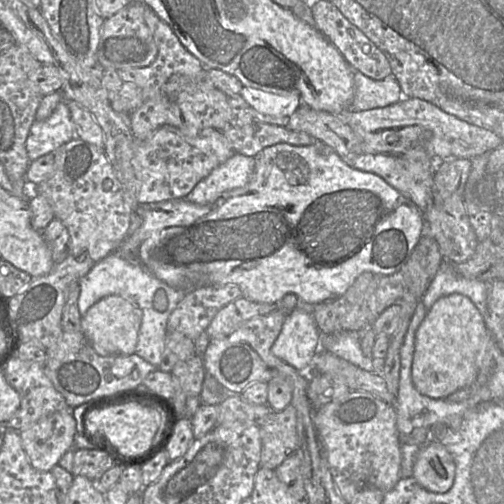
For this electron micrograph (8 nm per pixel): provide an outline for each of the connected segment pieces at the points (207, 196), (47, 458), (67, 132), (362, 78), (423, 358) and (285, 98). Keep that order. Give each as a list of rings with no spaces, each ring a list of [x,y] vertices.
[[[235,153],[201,180],[185,200],[197,205],[212,203],[223,194],[245,186],[254,167],[255,158]]]
[[[66,408],[20,431],[19,435],[22,447],[32,467],[38,471],[49,472],[58,465],[58,462],[67,451],[74,448],[76,420],[71,412],[71,408]]]
[[[60,101],[44,121],[34,122],[26,140],[30,162],[47,154],[54,154],[61,146],[75,138],[75,128],[66,101]]]
[[[353,71],[354,97],[349,109],[365,111],[381,108],[400,101],[403,94],[394,75],[373,80],[359,71]]]
[[[458,293],[439,298],[415,334],[411,373],[416,389],[433,399],[446,399],[470,386],[477,377],[477,356],[490,339],[483,314],[469,298]]]
[[[244,86],[240,94],[256,112],[277,118],[289,117],[303,105],[297,94],[277,95]]]

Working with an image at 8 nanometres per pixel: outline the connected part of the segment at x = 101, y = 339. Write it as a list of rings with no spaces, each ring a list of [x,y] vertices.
[[[118,295],[95,303],[81,319],[81,331],[100,356],[131,355],[136,351],[142,311]]]

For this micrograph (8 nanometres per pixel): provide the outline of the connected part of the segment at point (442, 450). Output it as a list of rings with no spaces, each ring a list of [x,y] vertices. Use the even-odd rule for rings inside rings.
[[[433,442],[417,453],[412,476],[426,490],[444,493],[453,485],[455,470],[449,451],[442,444]]]

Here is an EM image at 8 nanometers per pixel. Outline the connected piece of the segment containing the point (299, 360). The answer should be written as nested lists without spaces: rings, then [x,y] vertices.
[[[296,308],[285,316],[282,329],[271,347],[271,352],[282,361],[305,372],[313,368],[313,362],[321,351],[322,334],[318,329],[311,309]]]

